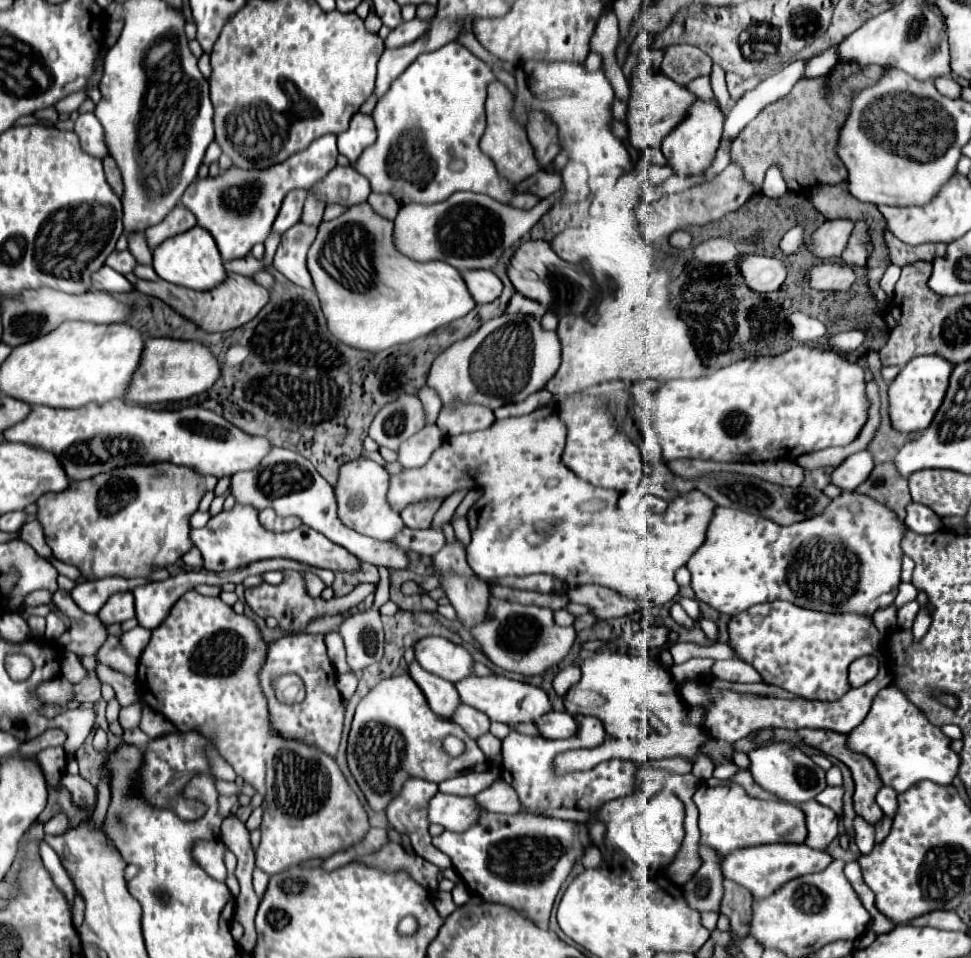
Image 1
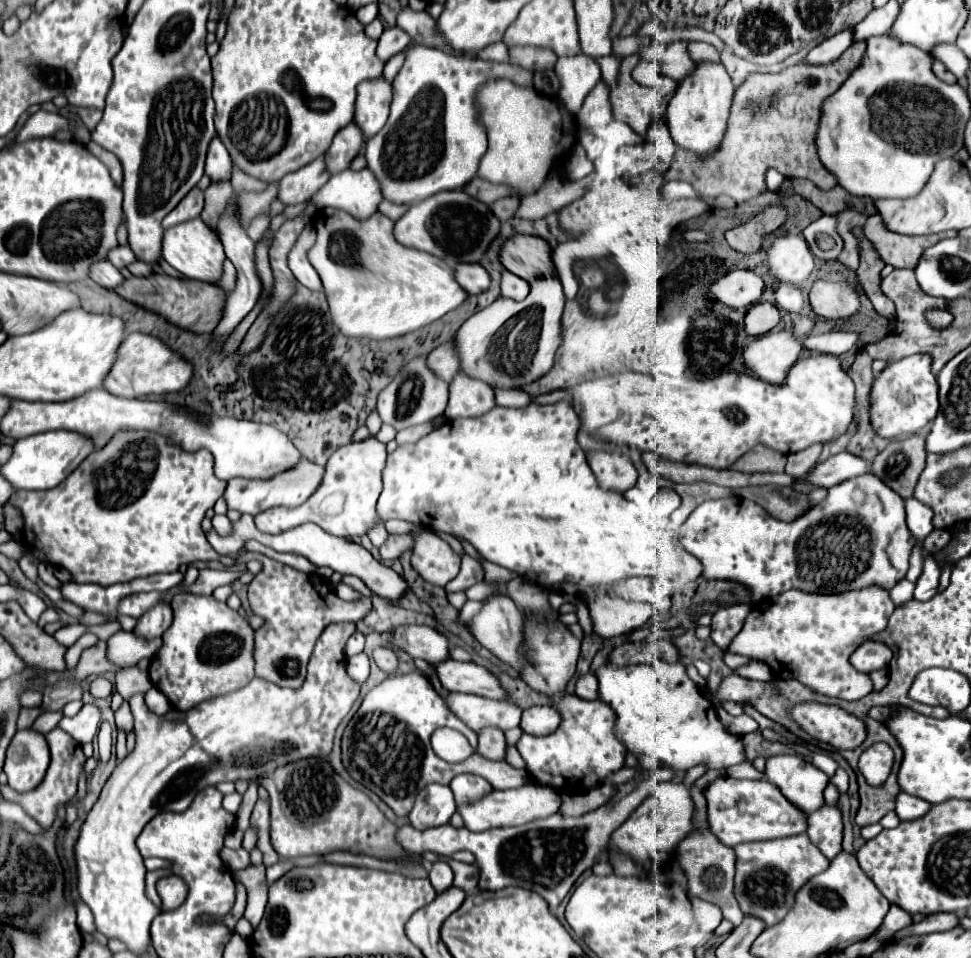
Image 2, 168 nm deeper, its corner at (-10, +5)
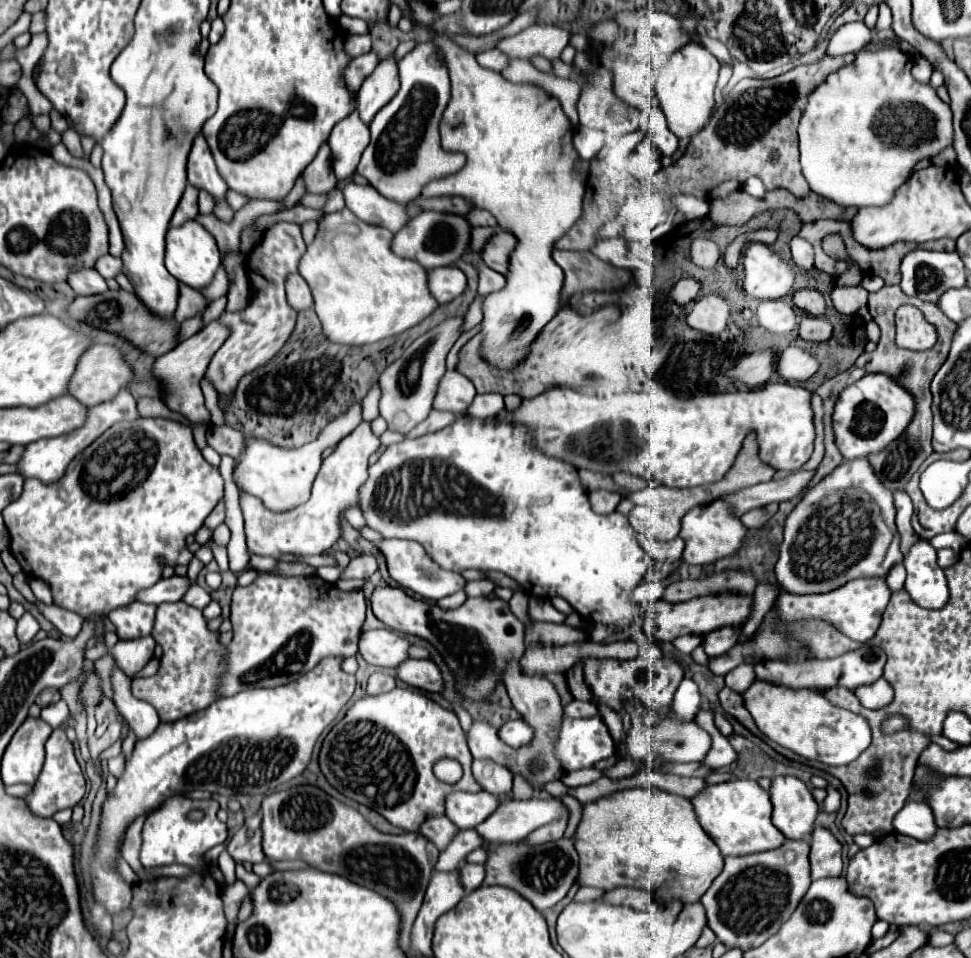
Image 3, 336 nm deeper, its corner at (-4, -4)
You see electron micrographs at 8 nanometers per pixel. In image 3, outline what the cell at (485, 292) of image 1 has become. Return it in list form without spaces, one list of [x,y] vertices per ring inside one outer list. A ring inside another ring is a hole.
[[[442,267],[430,271],[430,291],[438,303],[446,305],[466,291],[466,275],[458,267]]]

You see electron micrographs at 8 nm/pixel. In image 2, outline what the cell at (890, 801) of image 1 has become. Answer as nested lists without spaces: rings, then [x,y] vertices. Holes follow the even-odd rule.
[[[900,792],[898,798],[896,798],[896,814],[898,814],[898,818],[900,818],[902,822],[904,822],[904,820],[922,818],[930,808],[932,808],[930,802],[924,802],[922,798],[916,798],[916,796],[912,796],[912,794]]]

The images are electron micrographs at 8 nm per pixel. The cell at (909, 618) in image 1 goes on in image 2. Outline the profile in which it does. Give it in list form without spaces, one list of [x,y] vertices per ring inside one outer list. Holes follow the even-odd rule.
[[[926,556],[922,560],[922,574],[916,580],[914,598],[926,602],[938,592],[938,586],[940,586],[940,566],[934,556]]]

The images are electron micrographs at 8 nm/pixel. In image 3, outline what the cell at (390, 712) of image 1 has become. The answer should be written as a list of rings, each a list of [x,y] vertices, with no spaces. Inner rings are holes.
[[[394,687],[388,693],[380,693],[374,697],[366,695],[358,699],[348,709],[346,717],[326,735],[320,751],[320,769],[332,787],[336,787],[344,797],[378,811],[392,825],[404,831],[416,831],[418,823],[426,819],[426,815],[444,813],[444,799],[450,791],[482,791],[472,775],[470,763],[472,755],[466,747],[466,737],[456,713],[440,707],[436,701],[408,687]],[[440,759],[456,759],[462,765],[464,775],[454,787],[442,787],[442,781],[432,771],[434,763]]]

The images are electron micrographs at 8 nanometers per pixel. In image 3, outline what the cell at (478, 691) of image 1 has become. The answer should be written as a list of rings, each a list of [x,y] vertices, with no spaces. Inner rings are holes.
[[[408,659],[402,663],[402,667],[396,669],[398,677],[422,691],[430,693],[442,693],[444,691],[444,677],[442,671],[434,661],[424,661],[424,659]]]

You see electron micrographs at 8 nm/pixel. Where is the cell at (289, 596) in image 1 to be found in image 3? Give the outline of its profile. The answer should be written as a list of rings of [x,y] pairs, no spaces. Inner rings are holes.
[[[260,573],[254,583],[250,583],[248,587],[236,587],[234,595],[232,595],[232,631],[234,631],[234,639],[228,645],[228,671],[226,671],[226,679],[222,681],[222,695],[236,695],[240,691],[252,689],[252,687],[278,687],[278,685],[288,685],[294,683],[300,675],[304,675],[306,671],[314,669],[320,659],[324,659],[326,655],[340,655],[340,657],[352,657],[358,651],[358,637],[362,633],[362,623],[364,623],[364,613],[366,613],[366,601],[362,591],[340,591],[336,585],[320,579],[318,575],[310,575],[310,577],[280,577],[280,575],[272,575],[272,573]]]

